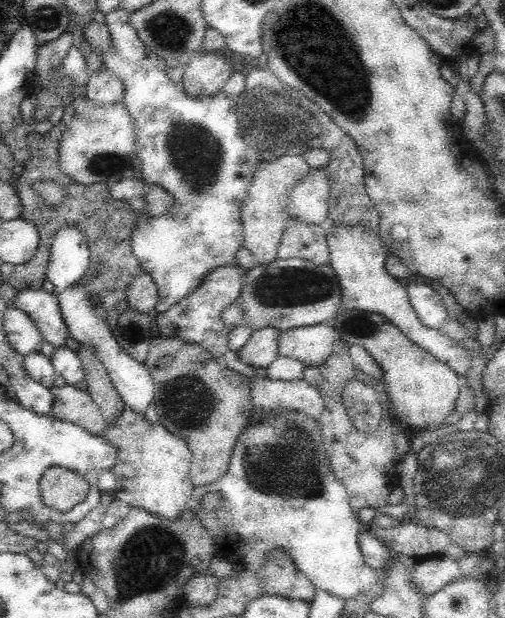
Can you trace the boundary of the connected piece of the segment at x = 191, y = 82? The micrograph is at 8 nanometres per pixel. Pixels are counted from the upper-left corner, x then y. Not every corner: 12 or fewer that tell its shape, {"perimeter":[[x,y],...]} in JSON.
{"perimeter":[[209,52],[183,60],[191,98],[213,96],[236,66]]}

